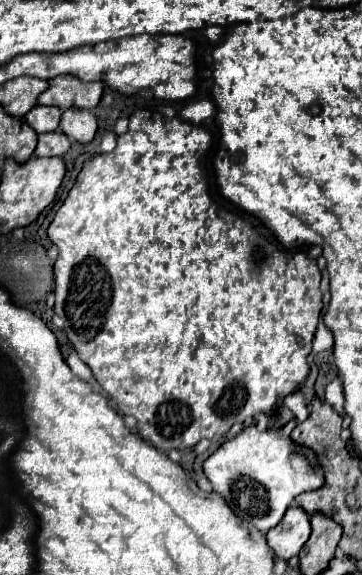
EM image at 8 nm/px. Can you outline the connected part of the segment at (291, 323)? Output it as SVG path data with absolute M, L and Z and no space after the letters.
M136 110L132 116L130 116L130 126L128 126L128 132L118 136L118 144L116 148L110 152L110 154L98 154L90 160L84 162L82 166L82 172L78 174L78 180L76 184L72 186L72 190L68 192L64 204L60 206L60 210L56 212L50 228L48 228L48 236L50 240L58 246L58 258L54 262L54 276L56 276L56 304L54 304L54 312L66 320L64 324L64 332L68 336L68 340L72 342L74 350L78 352L78 356L90 366L94 378L98 380L98 384L104 388L104 392L116 402L118 410L126 416L134 416L138 420L138 432L144 440L148 440L154 448L158 450L172 450L172 448L178 448L178 450L184 450L184 448L192 448L196 446L202 438L214 438L214 436L220 436L224 432L230 430L230 426L234 422L244 422L248 418L252 418L256 412L264 412L264 414L270 414L274 412L282 398L286 394L292 394L294 388L298 384L302 384L308 376L308 354L310 354L310 344L312 344L312 338L314 338L314 330L316 330L316 324L318 324L318 318L320 318L320 310L322 310L322 292L320 292L320 268L316 264L316 258L310 258L306 252L300 252L300 250L288 250L284 248L282 244L276 244L274 240L274 234L270 230L258 230L250 220L246 220L244 216L240 214L234 214L230 210L216 210L216 214L210 214L206 212L210 208L210 202L212 196L210 196L210 190L208 190L208 174L206 174L206 162L210 158L210 150L212 150L212 134L208 130L204 130L202 126L196 126L192 122L186 122L182 120L180 116L174 116L174 118L166 118L162 116L160 112L152 112L152 110Z

